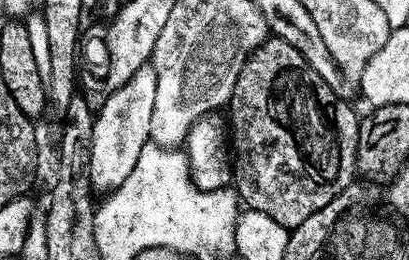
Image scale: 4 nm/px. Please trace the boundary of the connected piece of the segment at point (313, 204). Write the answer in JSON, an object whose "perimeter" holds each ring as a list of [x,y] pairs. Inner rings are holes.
{"perimeter":[[[275,37],[265,39],[242,65],[230,100],[230,108],[232,107],[230,147],[234,152],[234,190],[239,202],[245,208],[258,213],[266,213],[266,217],[274,217],[274,221],[278,221],[278,225],[291,229],[302,225],[302,221],[306,221],[306,217],[310,217],[310,213],[318,213],[318,209],[330,205],[330,201],[334,201],[334,197],[341,195],[358,175],[356,150],[358,149],[358,137],[360,136],[361,116],[356,115],[355,109],[347,103],[348,101],[347,98],[336,95],[334,89],[330,89],[330,85],[326,85],[326,81],[322,81],[322,77],[318,77],[318,73],[314,73],[314,69],[306,61],[306,57],[302,57],[302,53],[298,53],[298,49],[294,49],[294,45]]]}

